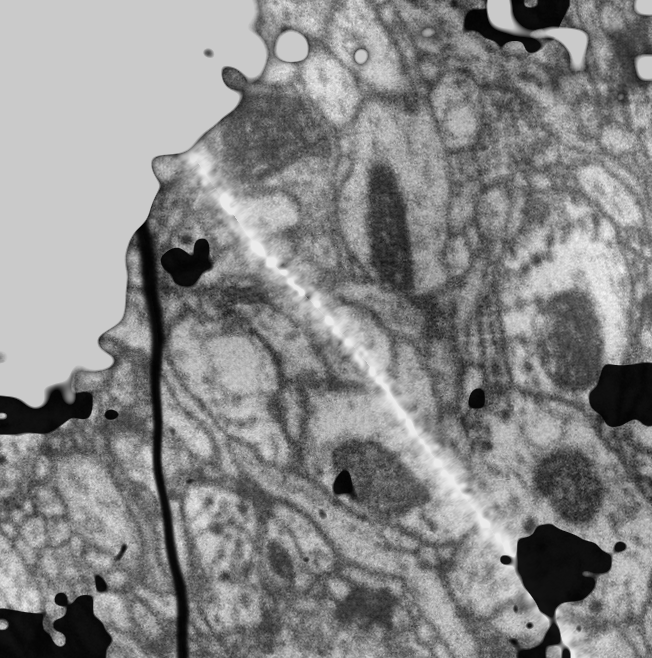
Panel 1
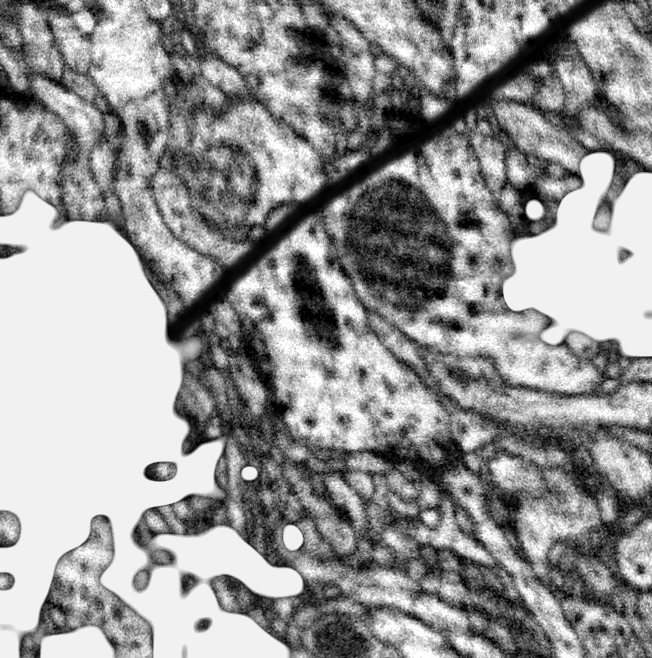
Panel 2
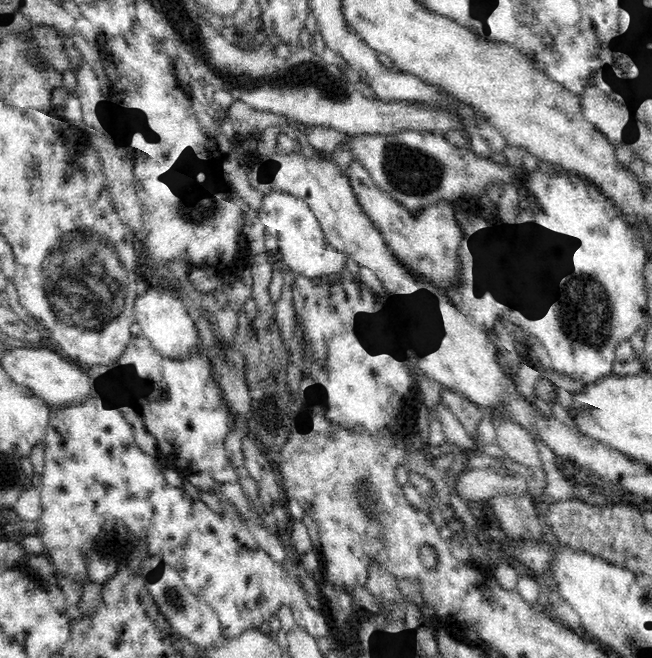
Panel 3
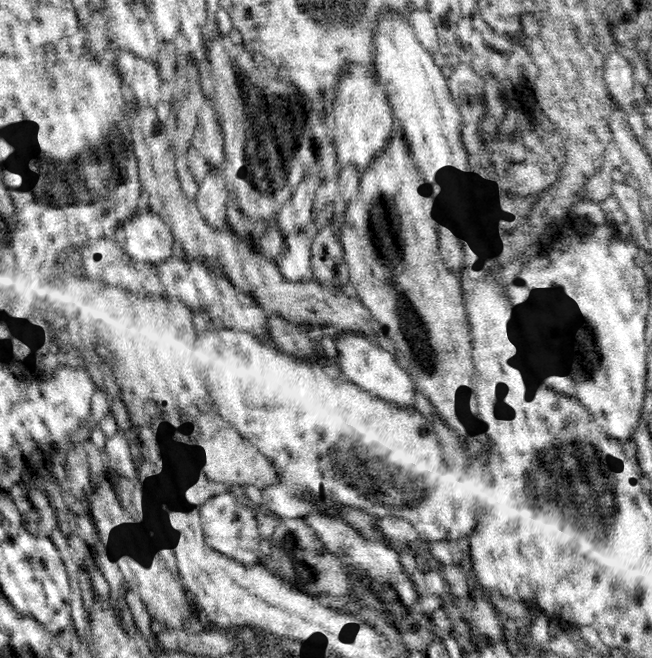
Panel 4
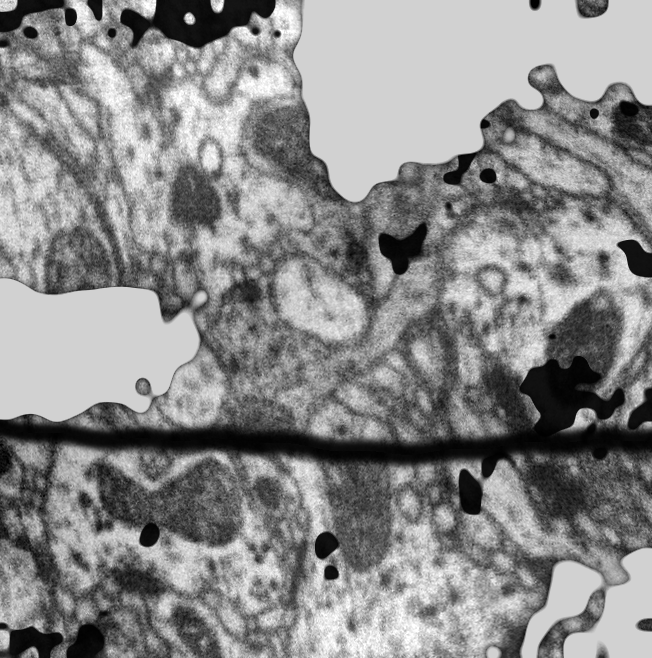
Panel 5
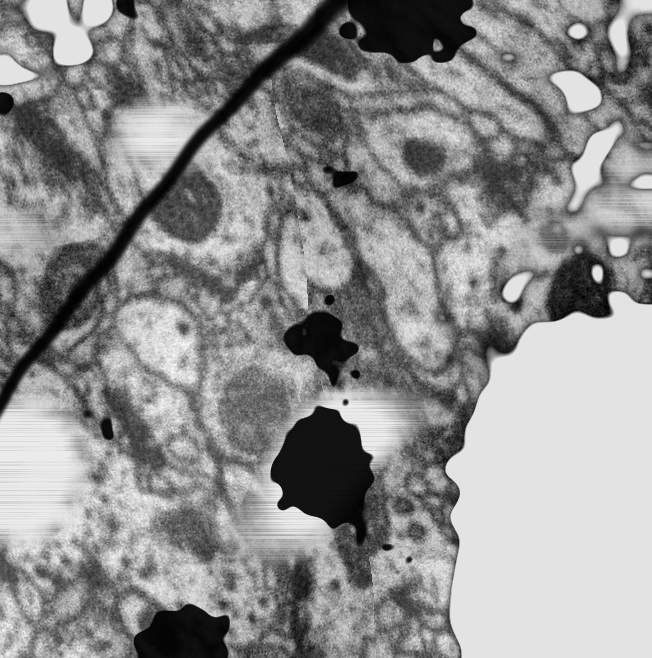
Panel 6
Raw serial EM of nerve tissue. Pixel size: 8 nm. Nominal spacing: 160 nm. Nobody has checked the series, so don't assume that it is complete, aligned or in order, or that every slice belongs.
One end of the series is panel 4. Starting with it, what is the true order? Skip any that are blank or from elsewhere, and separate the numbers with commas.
4, 1, 5, 6, 3, 2

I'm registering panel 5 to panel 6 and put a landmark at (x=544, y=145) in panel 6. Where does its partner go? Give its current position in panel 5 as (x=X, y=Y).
(x=553, y=183)

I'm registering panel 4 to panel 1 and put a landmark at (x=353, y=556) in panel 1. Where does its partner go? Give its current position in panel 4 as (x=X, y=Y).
(x=370, y=541)

